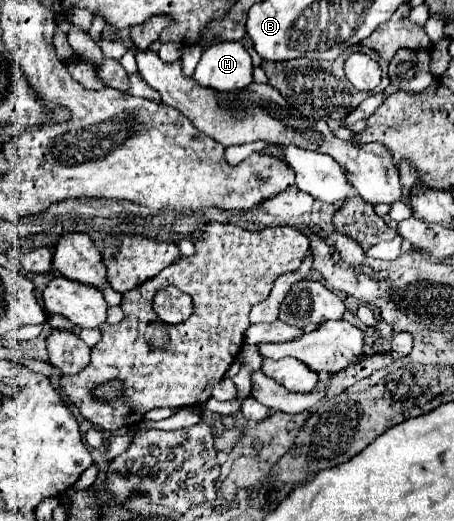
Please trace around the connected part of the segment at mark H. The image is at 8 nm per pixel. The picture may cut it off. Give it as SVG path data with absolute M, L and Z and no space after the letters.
M217 42L203 52L195 80L217 92L245 90L253 82L251 56L241 42Z

